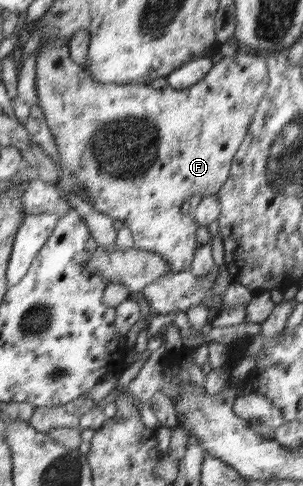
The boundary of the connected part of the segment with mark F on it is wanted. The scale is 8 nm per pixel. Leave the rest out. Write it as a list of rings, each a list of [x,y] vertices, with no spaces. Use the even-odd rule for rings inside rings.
[[[52,38],[49,42],[41,45],[41,50],[35,58],[35,66],[37,105],[43,111],[48,127],[54,135],[53,138],[60,155],[60,167],[62,170],[60,171],[56,188],[62,192],[77,193],[75,190],[77,185],[85,187],[85,195],[89,197],[89,203],[92,204],[92,207],[98,213],[109,215],[113,221],[120,220],[125,222],[125,225],[129,227],[130,238],[134,248],[160,255],[174,272],[190,269],[195,253],[198,247],[200,247],[196,238],[199,226],[195,222],[193,214],[184,215],[180,212],[180,206],[185,201],[189,201],[190,198],[194,198],[196,194],[202,194],[203,196],[217,194],[222,184],[228,179],[233,157],[248,131],[249,123],[253,120],[254,112],[257,111],[258,104],[269,84],[266,57],[242,53],[237,53],[235,57],[225,57],[214,64],[198,83],[186,89],[174,89],[170,86],[154,89],[151,85],[98,83],[91,78],[89,71],[85,71],[85,68],[80,64],[72,61],[69,54],[69,44],[63,42],[60,38]]]

